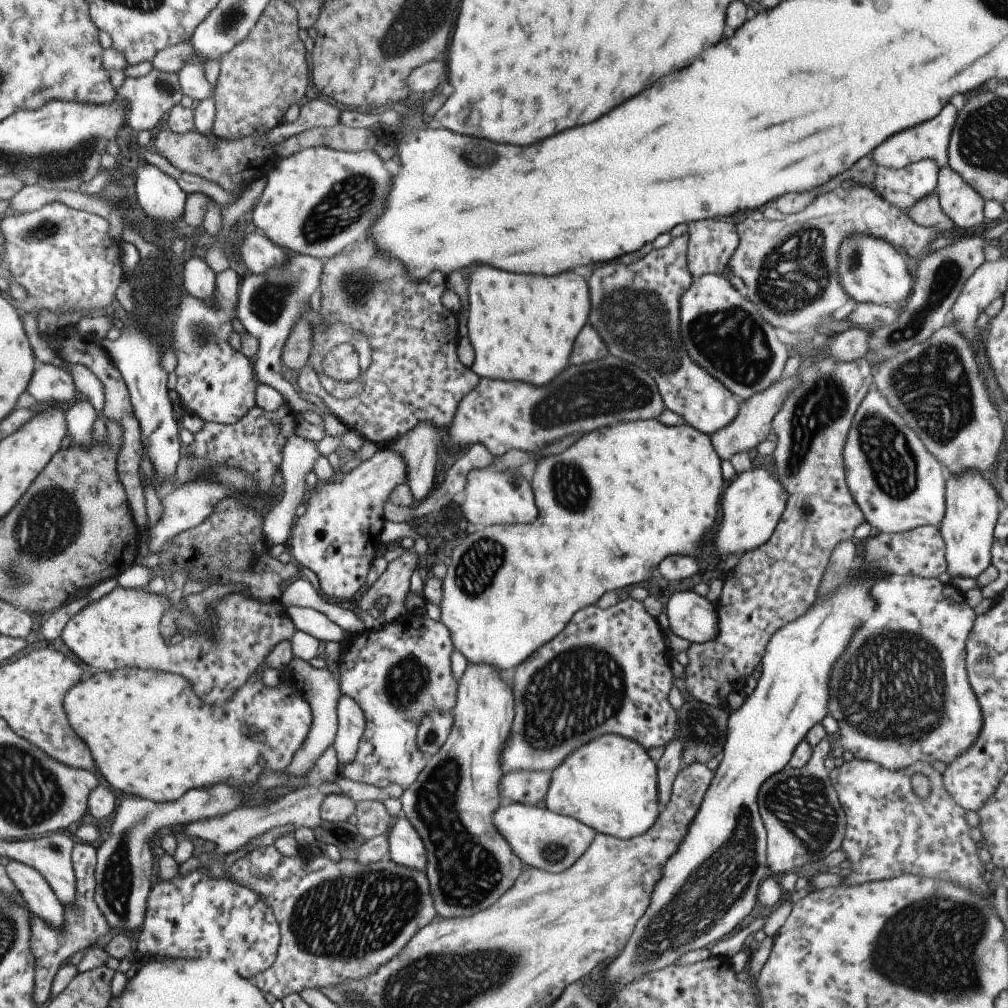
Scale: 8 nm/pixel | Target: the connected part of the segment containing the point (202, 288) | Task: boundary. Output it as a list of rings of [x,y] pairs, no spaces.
[[[190,256],[183,262],[182,267],[183,290],[193,298],[203,298],[207,306],[215,306],[213,286],[215,286],[214,272],[198,256]]]

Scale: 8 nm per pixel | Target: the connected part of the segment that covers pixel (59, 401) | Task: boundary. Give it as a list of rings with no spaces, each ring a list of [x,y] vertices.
[[[36,362],[26,391],[42,406],[67,407],[77,399],[71,376],[53,364]]]

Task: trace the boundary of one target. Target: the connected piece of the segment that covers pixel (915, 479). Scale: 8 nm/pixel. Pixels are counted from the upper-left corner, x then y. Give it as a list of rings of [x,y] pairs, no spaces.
[[[870,384],[869,392],[853,415],[842,450],[843,474],[851,500],[859,506],[864,522],[877,532],[898,533],[919,526],[937,527],[944,514],[942,466],[911,432],[882,392]]]

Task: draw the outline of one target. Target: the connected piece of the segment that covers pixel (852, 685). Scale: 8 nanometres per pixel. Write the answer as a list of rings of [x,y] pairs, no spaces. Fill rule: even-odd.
[[[883,573],[883,578],[873,578],[871,584],[874,588],[872,597],[875,600],[875,608],[869,612],[869,615],[863,620],[863,624],[855,630],[847,648],[843,650],[843,654],[837,658],[837,662],[833,664],[831,672],[829,672],[827,712],[829,716],[835,719],[838,728],[837,734],[835,734],[838,739],[834,741],[837,745],[843,747],[847,757],[871,761],[892,771],[908,767],[913,762],[925,762],[927,764],[945,762],[948,765],[975,742],[975,738],[979,736],[979,728],[983,724],[979,703],[975,698],[975,693],[971,690],[971,686],[969,686],[965,668],[965,641],[976,616],[973,609],[965,602],[964,594],[949,582],[941,583],[938,579]],[[877,682],[889,682],[889,684],[885,684],[881,688]]]

